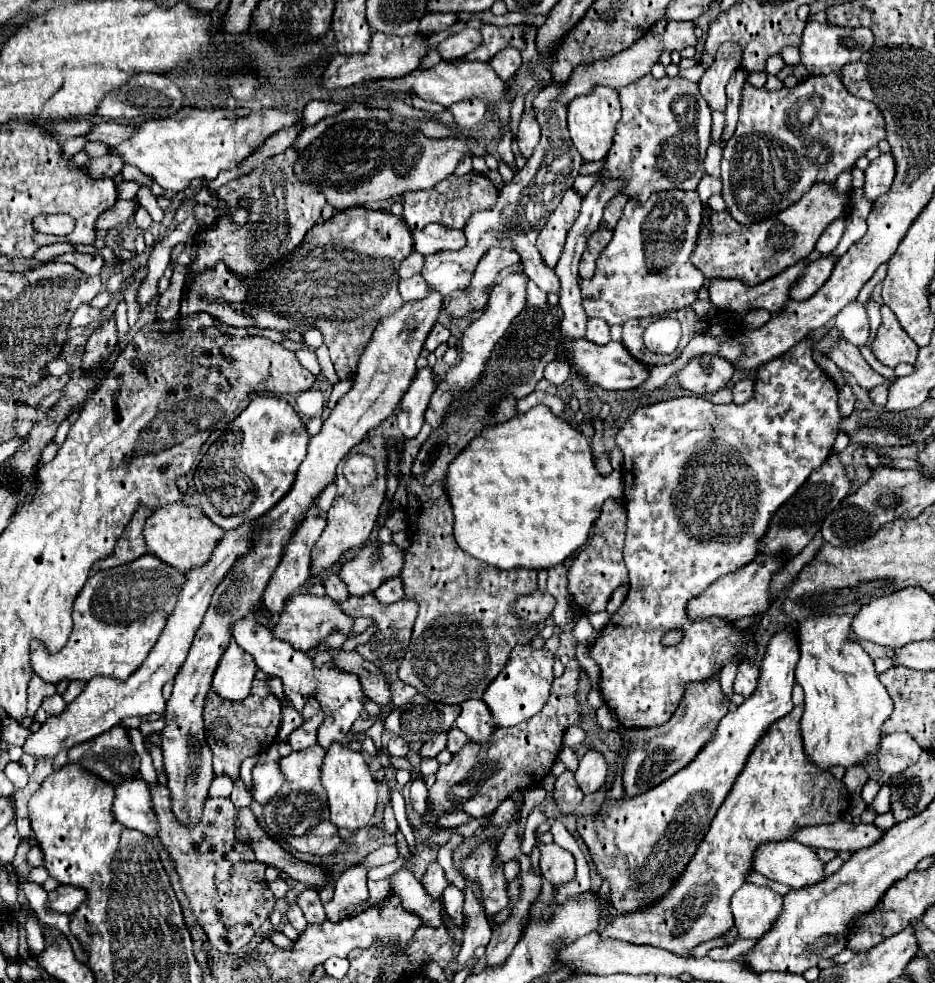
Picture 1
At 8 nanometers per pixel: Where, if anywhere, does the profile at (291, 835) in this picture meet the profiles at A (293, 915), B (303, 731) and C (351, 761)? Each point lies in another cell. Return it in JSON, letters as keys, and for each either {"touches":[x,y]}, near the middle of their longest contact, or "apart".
{"A":"apart","B":{"touches":[304,749]},"C":{"touches":[326,792]}}

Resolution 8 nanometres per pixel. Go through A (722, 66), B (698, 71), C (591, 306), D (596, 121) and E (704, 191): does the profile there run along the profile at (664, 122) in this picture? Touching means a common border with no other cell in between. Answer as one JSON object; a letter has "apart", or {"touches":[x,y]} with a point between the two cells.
{"A":{"touches":[703,98]},"B":{"touches":[687,79]},"C":{"touches":[660,191]},"D":{"touches":[616,125]},"E":{"touches":[699,181]}}

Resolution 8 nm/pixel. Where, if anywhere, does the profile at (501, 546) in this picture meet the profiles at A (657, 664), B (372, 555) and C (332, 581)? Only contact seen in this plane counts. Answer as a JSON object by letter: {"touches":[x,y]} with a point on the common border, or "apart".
{"A":{"touches":[623,484]},"B":"apart","C":"apart"}

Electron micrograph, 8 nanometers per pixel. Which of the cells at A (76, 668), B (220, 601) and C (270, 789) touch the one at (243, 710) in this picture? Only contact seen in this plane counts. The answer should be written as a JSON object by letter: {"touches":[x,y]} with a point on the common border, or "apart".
{"A":"apart","B":{"touches":[205,736]},"C":{"touches":[264,749]}}

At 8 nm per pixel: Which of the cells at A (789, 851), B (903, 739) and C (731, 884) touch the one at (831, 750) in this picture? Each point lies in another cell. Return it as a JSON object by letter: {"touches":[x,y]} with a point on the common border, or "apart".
{"A":"apart","B":{"touches":[877,746]},"C":{"touches":[803,743]}}

